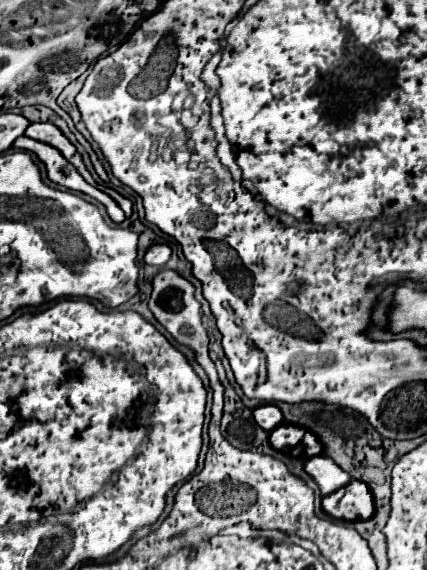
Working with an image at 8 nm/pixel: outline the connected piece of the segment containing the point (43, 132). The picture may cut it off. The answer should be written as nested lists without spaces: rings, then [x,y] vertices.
[[[30,123],[30,127],[26,129],[26,135],[54,147],[54,131],[60,131],[60,129],[52,123]]]

